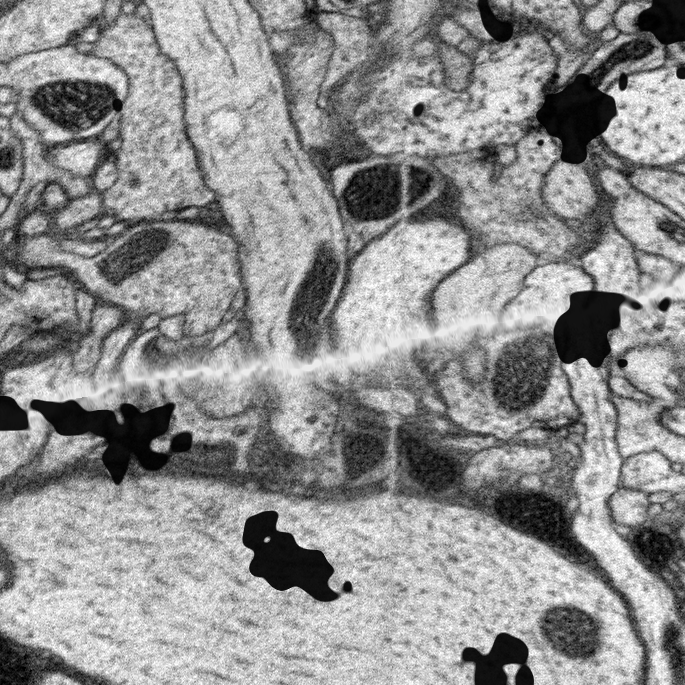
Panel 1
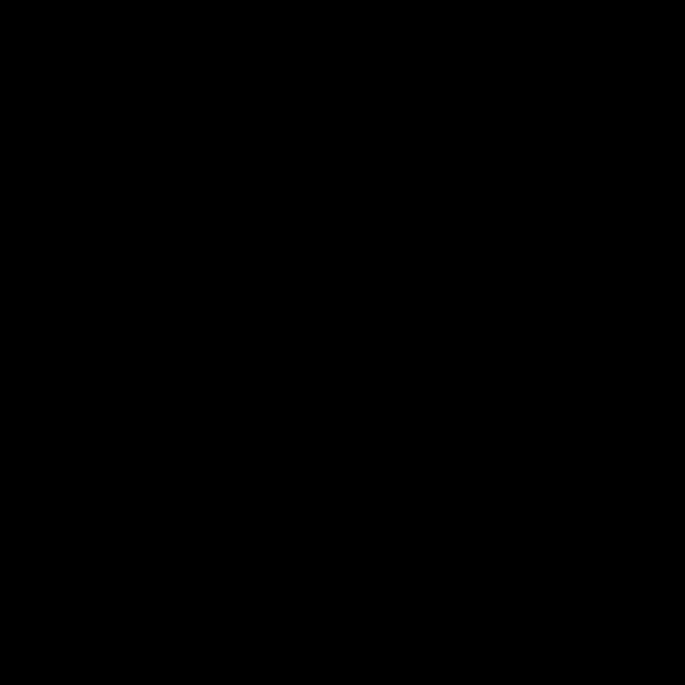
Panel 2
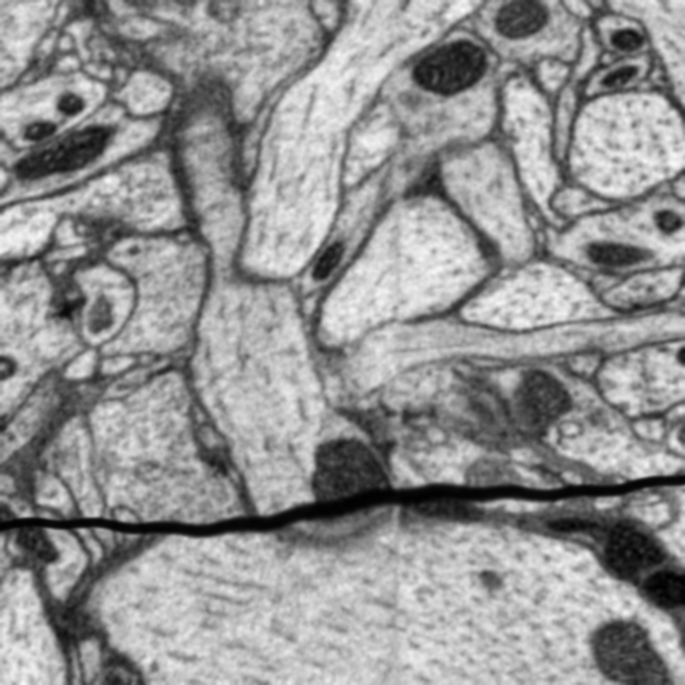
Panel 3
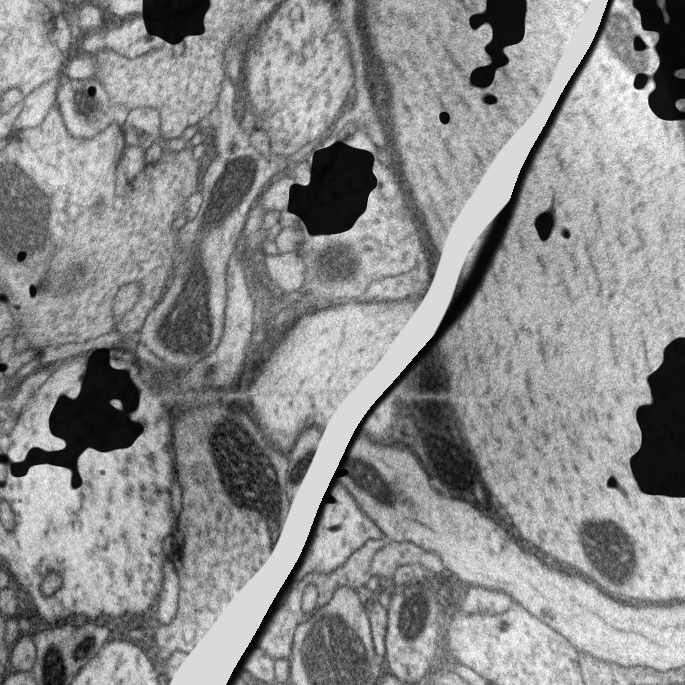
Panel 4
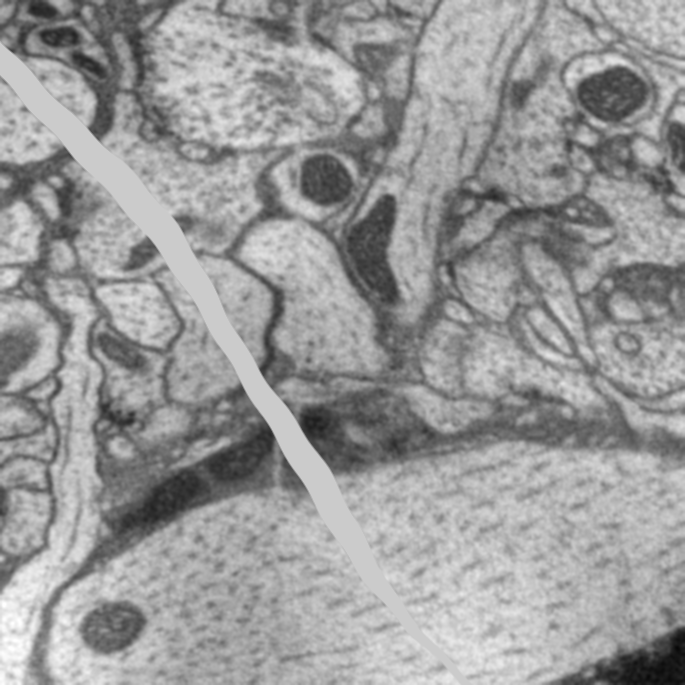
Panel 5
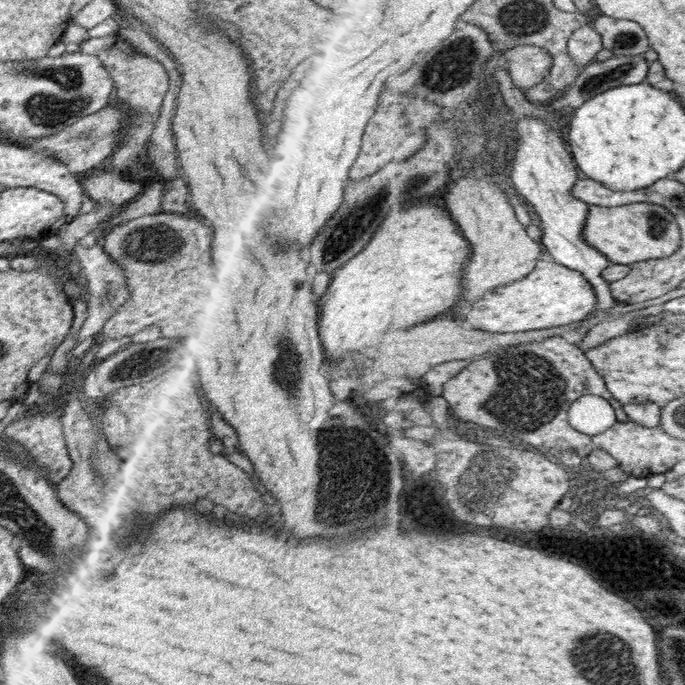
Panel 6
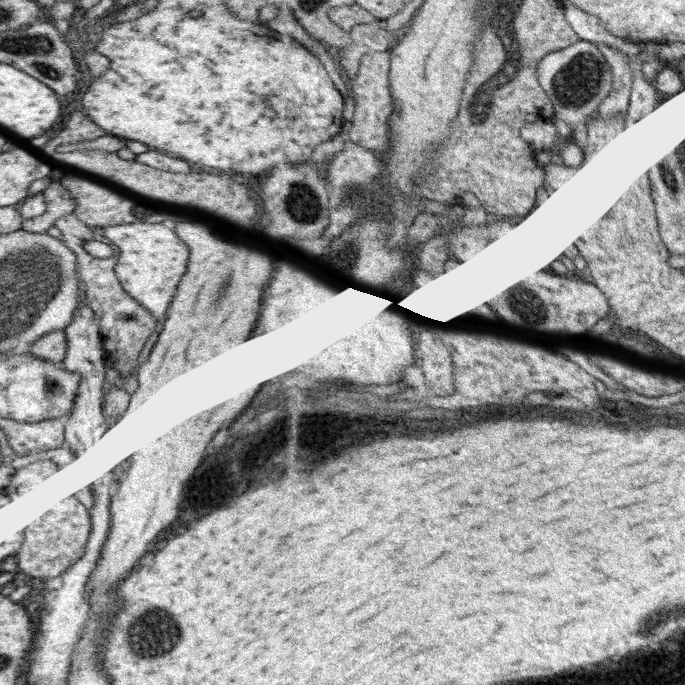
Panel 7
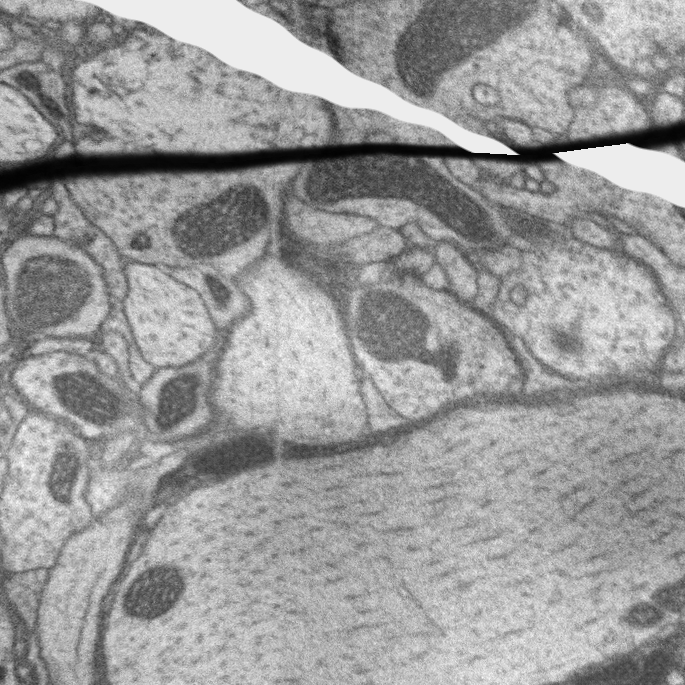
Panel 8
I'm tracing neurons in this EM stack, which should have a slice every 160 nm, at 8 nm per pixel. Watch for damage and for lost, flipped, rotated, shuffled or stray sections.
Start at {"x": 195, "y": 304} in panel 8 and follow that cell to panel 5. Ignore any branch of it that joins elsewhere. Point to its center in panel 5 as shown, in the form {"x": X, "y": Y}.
{"x": 137, "y": 310}

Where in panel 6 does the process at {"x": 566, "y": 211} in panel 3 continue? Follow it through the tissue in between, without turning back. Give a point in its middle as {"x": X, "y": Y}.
{"x": 648, "y": 278}

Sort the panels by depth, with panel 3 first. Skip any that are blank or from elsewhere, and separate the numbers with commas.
3, 6, 1, 5, 7, 4, 8

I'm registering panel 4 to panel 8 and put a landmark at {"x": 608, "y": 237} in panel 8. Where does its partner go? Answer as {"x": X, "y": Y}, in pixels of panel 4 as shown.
{"x": 223, "y": 73}

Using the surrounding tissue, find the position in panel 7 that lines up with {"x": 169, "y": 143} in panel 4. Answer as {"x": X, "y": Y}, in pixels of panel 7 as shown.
{"x": 532, "y": 173}

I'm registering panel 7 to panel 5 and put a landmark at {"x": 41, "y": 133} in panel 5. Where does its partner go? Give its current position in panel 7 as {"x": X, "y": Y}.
{"x": 32, "y": 124}

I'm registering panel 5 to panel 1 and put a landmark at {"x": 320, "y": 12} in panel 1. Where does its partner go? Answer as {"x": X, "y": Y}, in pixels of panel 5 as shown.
{"x": 383, "y": 4}

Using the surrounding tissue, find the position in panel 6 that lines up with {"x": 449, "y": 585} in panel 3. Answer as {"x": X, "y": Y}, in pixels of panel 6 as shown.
{"x": 447, "y": 614}

